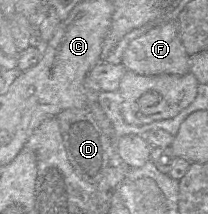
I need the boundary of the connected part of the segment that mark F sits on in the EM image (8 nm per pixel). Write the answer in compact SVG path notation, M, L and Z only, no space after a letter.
M177 21L164 22L131 40L122 55L121 64L127 71L145 76L184 75L189 72L189 56L181 42Z

